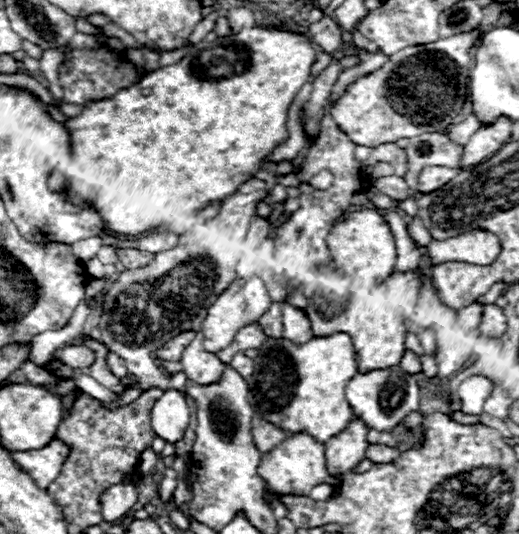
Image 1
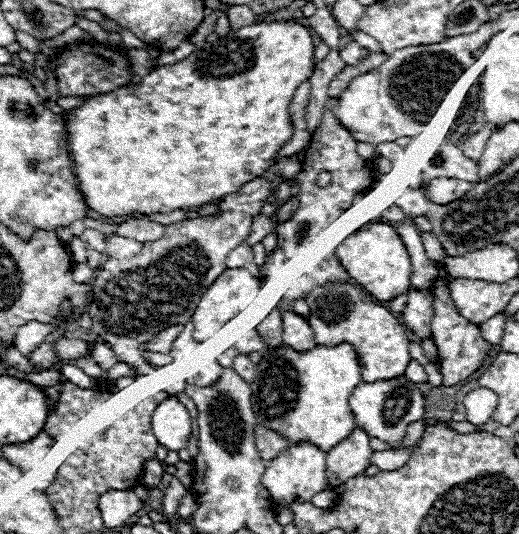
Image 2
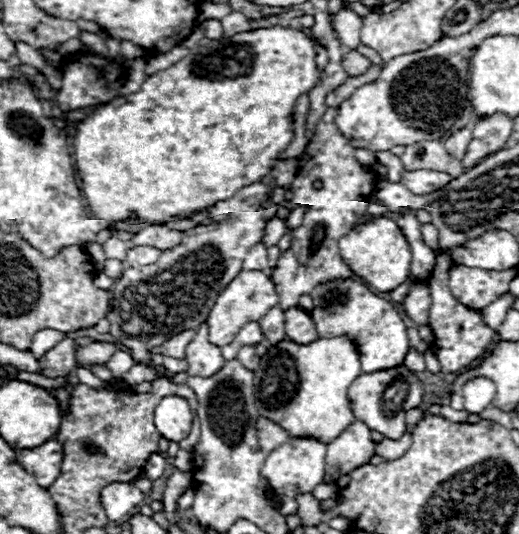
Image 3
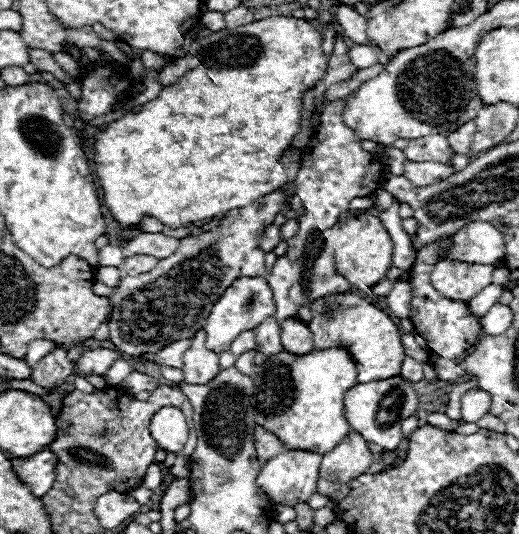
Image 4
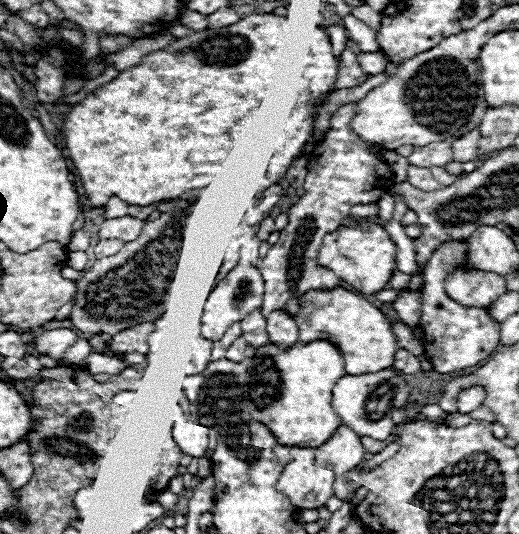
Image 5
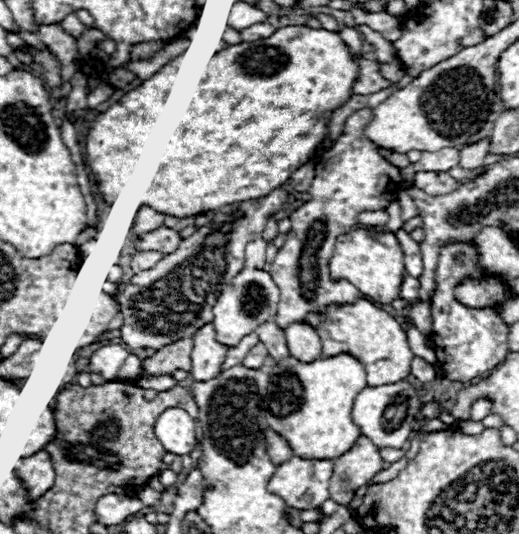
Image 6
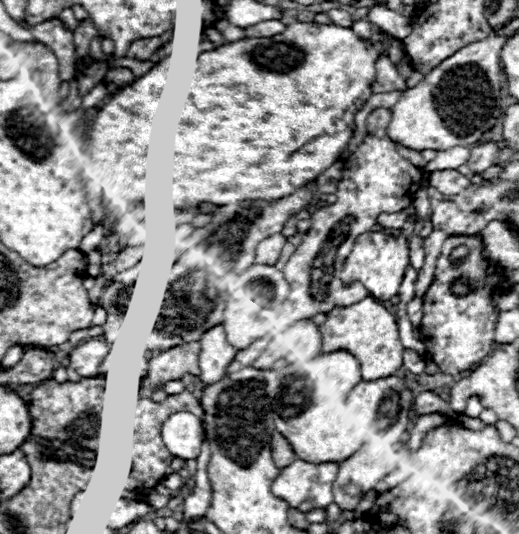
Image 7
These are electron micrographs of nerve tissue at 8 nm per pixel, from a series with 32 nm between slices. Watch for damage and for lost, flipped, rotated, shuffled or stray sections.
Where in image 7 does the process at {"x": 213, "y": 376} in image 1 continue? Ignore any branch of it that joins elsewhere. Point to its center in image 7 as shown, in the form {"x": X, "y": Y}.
{"x": 217, "y": 355}

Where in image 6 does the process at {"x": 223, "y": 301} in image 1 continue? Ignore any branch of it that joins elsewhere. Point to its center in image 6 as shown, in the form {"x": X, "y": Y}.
{"x": 253, "y": 297}

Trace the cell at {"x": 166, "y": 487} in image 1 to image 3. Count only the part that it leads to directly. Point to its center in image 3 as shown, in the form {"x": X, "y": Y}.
{"x": 176, "y": 483}

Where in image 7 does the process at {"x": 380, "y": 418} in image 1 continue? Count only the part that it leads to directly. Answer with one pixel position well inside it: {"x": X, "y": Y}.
{"x": 382, "y": 410}

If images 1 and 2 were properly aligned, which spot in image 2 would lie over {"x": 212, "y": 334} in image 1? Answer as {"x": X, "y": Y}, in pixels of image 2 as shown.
{"x": 202, "y": 325}

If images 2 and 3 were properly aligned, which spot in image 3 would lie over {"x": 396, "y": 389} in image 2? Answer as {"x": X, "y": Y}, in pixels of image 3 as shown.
{"x": 395, "y": 376}

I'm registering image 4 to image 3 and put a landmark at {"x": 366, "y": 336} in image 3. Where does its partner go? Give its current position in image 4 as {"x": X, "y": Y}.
{"x": 363, "y": 344}

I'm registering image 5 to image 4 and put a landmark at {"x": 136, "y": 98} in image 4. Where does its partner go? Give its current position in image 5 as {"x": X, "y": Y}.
{"x": 92, "y": 79}

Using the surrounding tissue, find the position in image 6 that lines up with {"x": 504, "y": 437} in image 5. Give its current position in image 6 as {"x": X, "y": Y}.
{"x": 517, "y": 444}

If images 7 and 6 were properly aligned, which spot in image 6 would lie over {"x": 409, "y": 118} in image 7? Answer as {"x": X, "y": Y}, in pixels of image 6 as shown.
{"x": 395, "y": 120}

